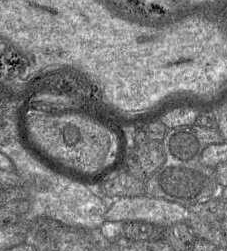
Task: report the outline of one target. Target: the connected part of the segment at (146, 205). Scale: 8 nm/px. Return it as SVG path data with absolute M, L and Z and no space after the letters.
M146 194L109 200L105 221L144 221L169 227L187 221L185 206Z

